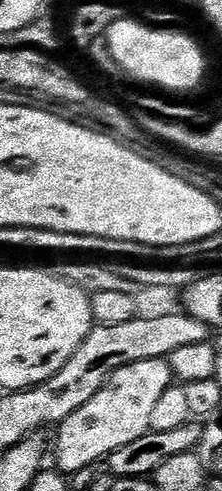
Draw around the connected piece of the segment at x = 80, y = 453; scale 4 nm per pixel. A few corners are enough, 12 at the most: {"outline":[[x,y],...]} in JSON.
{"outline":[[144,359],[57,426],[57,472],[83,473],[150,432],[170,362]]}

